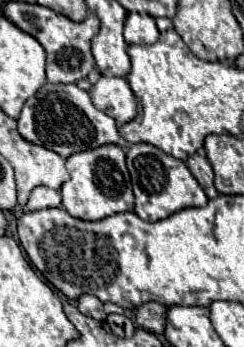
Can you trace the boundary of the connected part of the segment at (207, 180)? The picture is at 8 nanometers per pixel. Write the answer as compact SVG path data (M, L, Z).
M195 153L195 155L191 155L191 157L187 159L187 167L189 167L191 175L193 175L193 177L199 181L199 185L203 187L205 195L207 195L209 199L215 199L219 193L217 193L217 189L215 189L215 185L213 185L213 169L211 169L207 157Z

